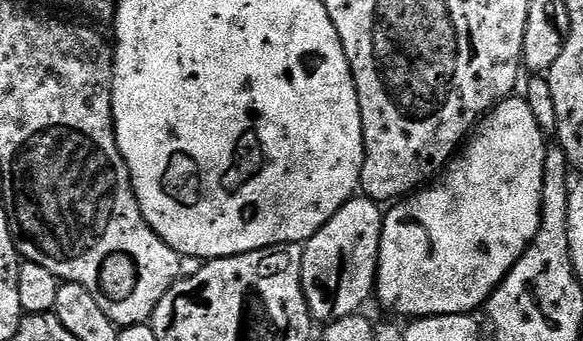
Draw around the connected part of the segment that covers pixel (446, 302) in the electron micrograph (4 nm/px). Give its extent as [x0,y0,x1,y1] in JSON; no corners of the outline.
[375,95,547,319]

